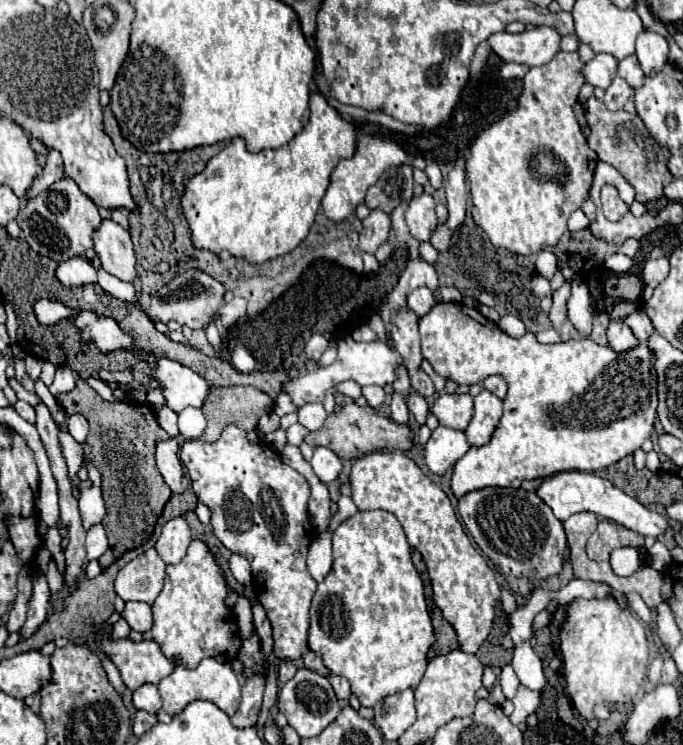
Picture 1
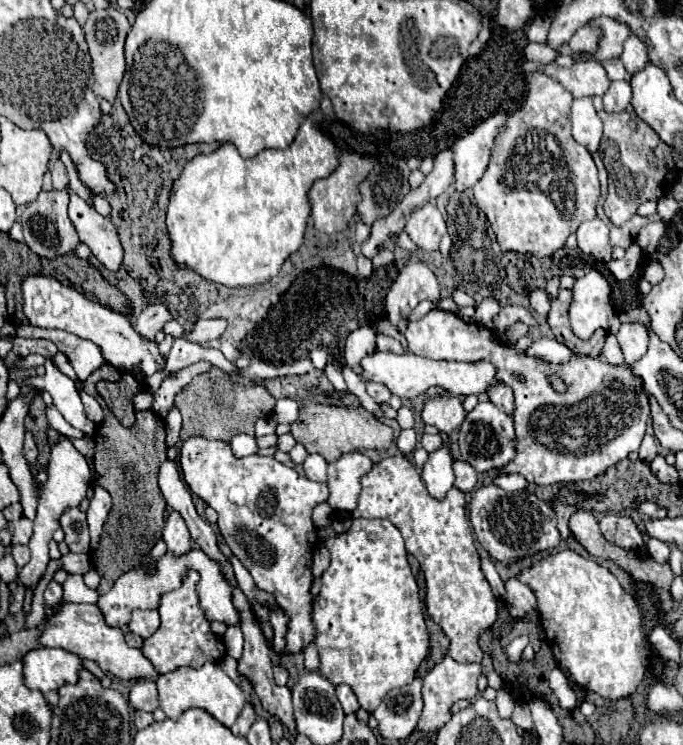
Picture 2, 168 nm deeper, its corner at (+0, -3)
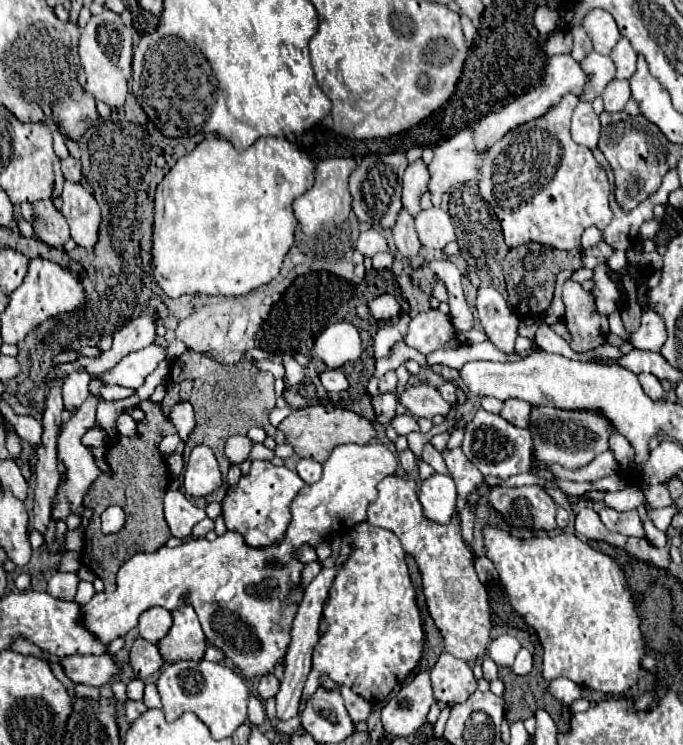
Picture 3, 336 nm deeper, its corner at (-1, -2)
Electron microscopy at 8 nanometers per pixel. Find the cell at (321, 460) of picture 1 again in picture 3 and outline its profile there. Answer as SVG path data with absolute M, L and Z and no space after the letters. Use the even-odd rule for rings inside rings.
M302 458L296 466L296 472L300 474L300 478L306 482L306 484L314 484L322 478L322 464L312 460L312 458Z

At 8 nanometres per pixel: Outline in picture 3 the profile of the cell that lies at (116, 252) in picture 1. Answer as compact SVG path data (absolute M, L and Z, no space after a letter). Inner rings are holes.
M64 182L62 202L62 214L70 224L72 240L78 246L94 248L98 244L98 230L102 224L102 214L94 196L80 184Z

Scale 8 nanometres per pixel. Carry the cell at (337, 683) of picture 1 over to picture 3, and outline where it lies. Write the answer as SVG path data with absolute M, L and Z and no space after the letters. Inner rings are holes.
M340 686L340 694L342 694L342 698L344 698L346 710L348 710L348 714L350 714L350 718L352 718L354 724L358 724L358 722L362 722L362 720L368 718L370 708L372 708L372 704L370 704L368 700L364 700L364 698L358 696L358 694L354 694L354 692L352 692L350 688L346 688L346 686Z

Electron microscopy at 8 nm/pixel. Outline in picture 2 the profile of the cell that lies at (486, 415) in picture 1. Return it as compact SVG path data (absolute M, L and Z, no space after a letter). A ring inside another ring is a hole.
M491 401L479 403L459 427L459 453L461 459L473 465L477 471L493 471L505 467L515 457L515 429L513 419L497 409Z

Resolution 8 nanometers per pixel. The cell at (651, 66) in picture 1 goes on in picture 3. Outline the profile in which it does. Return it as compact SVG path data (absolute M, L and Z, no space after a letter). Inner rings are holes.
M620 38L620 42L614 46L610 58L614 60L618 72L616 72L616 78L632 78L632 74L636 72L636 50L632 48L630 40L626 38Z

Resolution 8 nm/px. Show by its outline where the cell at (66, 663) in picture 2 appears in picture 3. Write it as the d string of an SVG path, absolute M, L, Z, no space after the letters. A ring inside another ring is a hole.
M80 654L64 656L64 658L60 658L60 666L72 682L88 684L88 686L108 684L118 672L118 666L114 664L110 654L102 654L102 656L80 656Z

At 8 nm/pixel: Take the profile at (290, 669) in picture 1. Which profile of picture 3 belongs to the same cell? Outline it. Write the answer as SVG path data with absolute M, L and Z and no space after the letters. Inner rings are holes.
M264 674L260 678L260 686L258 686L258 692L260 692L260 698L266 700L270 696L276 696L278 694L278 688L280 688L280 680L274 676L274 674Z

